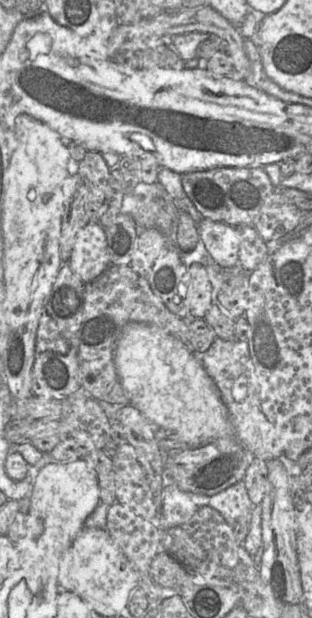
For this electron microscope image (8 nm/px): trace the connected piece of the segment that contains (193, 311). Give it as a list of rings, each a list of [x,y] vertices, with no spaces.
[[[200,263],[189,267],[188,314],[191,318],[205,319],[212,305],[212,284],[207,270]]]

